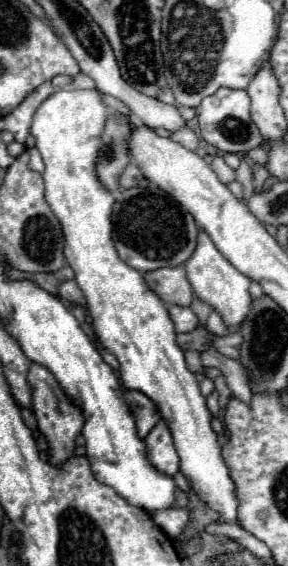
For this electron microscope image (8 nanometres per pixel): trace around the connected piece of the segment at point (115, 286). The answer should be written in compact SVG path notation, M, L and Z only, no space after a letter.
M62 89L52 93L32 119L36 149L46 165L46 201L56 213L64 233L64 257L74 269L76 283L86 297L98 343L120 363L122 385L144 393L156 403L174 437L174 447L180 457L180 473L190 479L198 499L218 513L220 523L240 525L236 485L224 463L218 435L210 425L212 415L206 397L202 397L198 379L186 367L184 351L176 343L176 331L168 309L146 287L142 273L122 263L114 249L110 221L114 197L94 175L106 117L108 109L98 91Z

